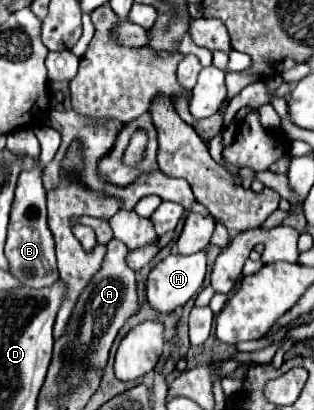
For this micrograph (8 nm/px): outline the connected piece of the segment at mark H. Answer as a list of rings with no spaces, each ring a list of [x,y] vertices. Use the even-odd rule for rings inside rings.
[[[196,252],[196,254],[190,254],[190,256],[170,254],[160,264],[156,264],[152,268],[152,272],[148,274],[148,282],[146,282],[146,298],[148,298],[148,304],[156,312],[170,314],[178,306],[184,306],[202,288],[204,276],[206,276],[206,254],[204,252]]]

